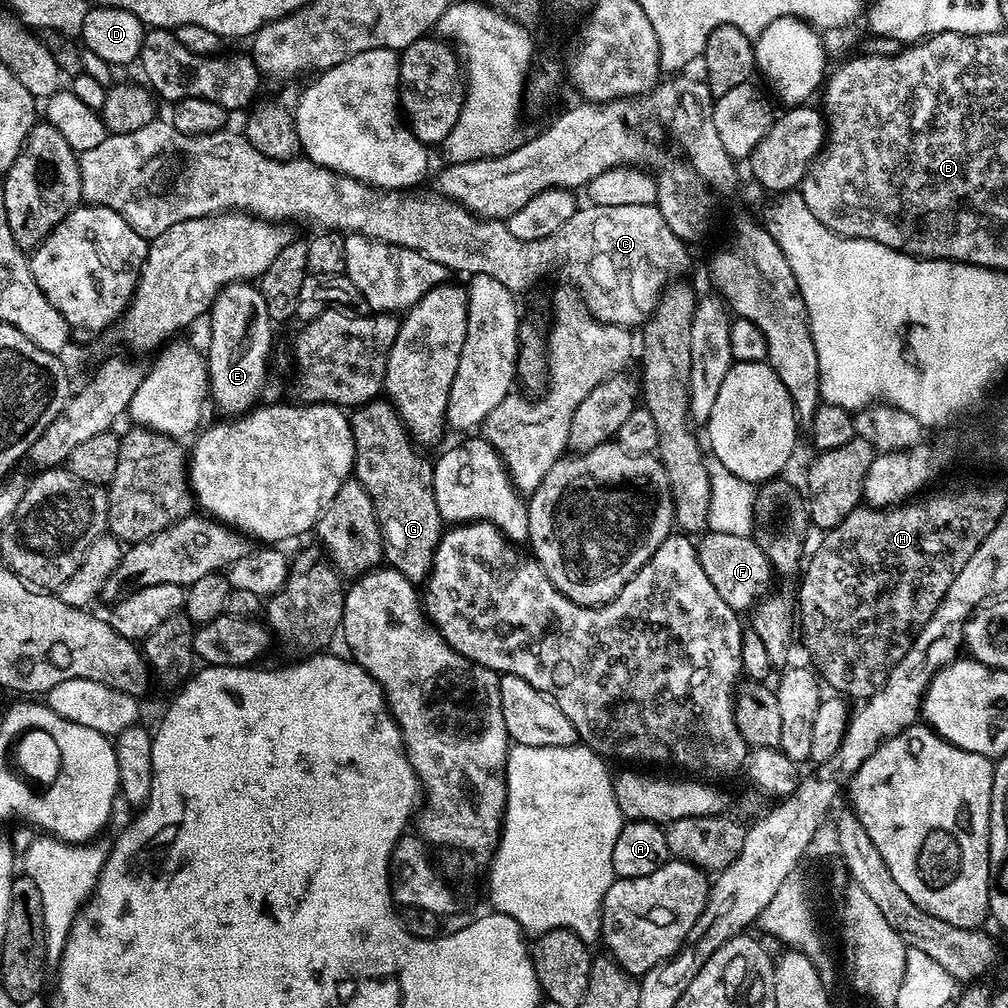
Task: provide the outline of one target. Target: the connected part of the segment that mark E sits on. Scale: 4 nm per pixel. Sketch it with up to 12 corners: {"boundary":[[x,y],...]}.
{"boundary":[[252,282],[212,303],[210,400],[228,418],[257,407],[274,321]]}

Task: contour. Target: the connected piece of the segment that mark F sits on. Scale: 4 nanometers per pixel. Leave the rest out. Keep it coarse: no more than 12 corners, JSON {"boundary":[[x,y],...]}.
{"boundary":[[711,531],[698,544],[707,576],[737,612],[774,577],[752,536]]}

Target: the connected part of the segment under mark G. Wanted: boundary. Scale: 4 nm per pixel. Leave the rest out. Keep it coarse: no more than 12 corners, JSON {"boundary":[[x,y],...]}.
{"boundary":[[395,406],[351,413],[387,563],[420,582],[446,531],[433,461]]}

